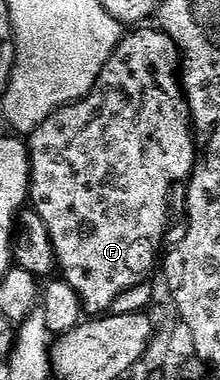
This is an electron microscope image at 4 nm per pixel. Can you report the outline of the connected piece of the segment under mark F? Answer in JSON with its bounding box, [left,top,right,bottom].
[27,29,199,317]

